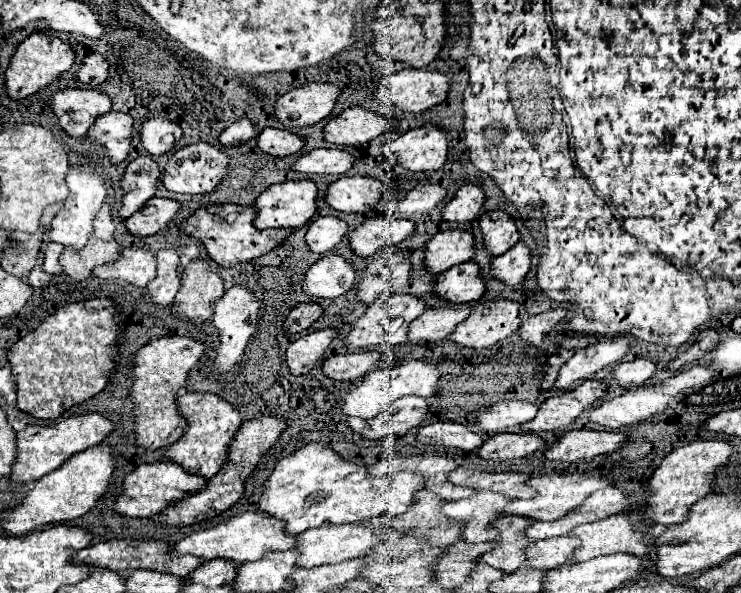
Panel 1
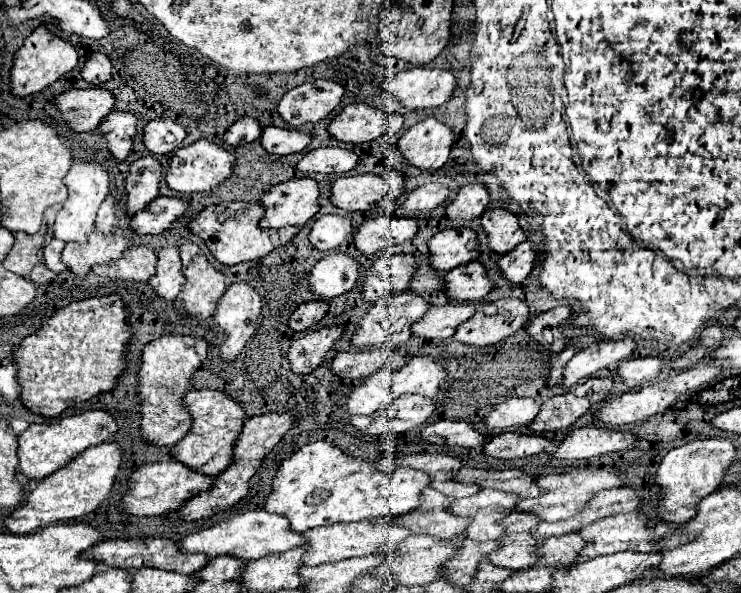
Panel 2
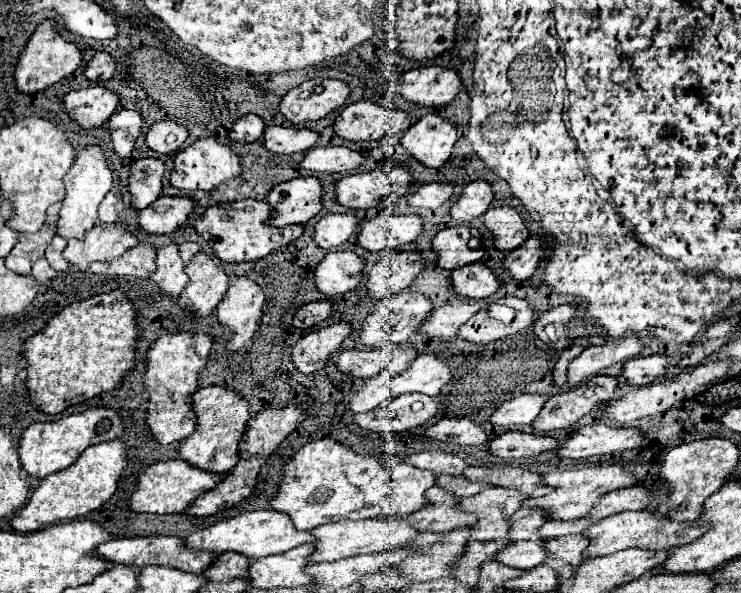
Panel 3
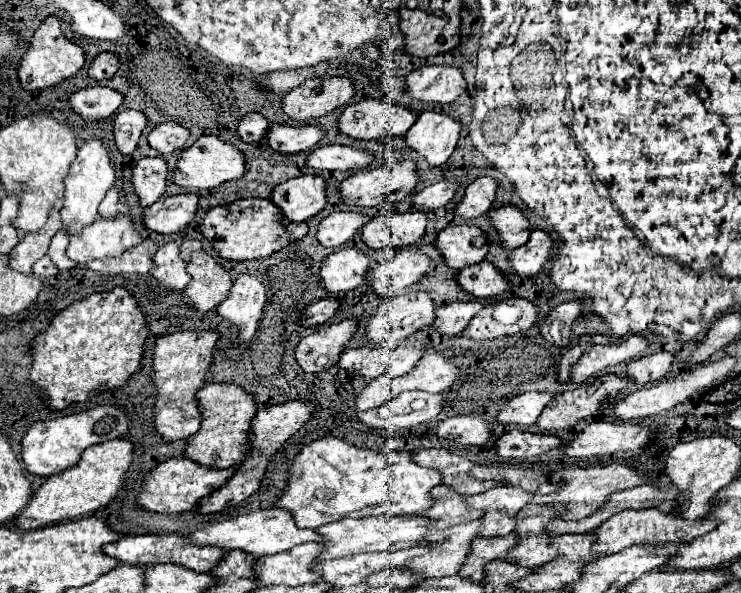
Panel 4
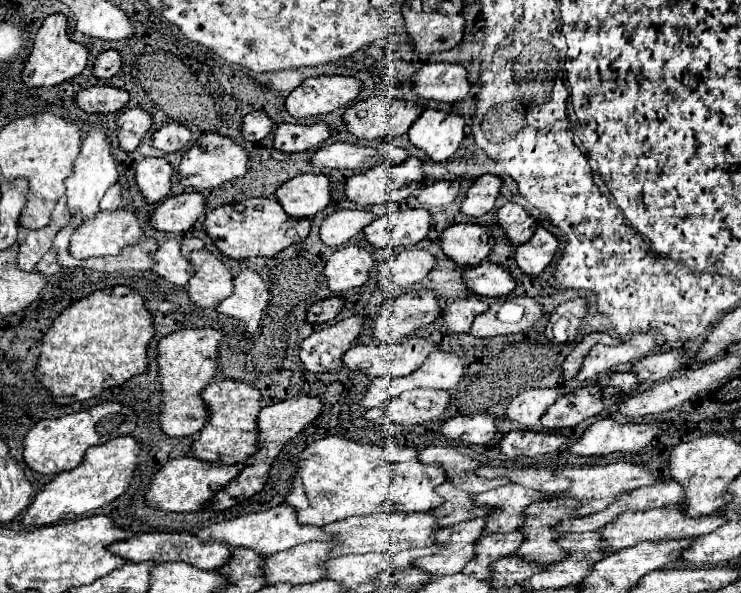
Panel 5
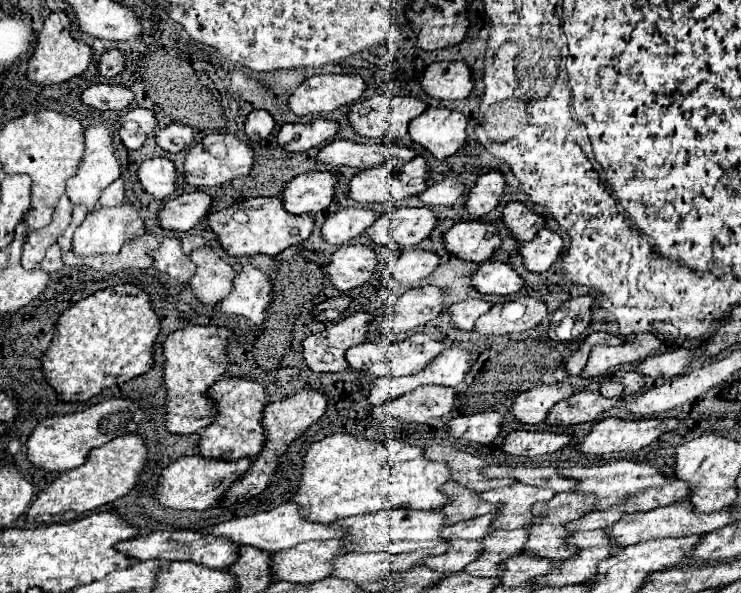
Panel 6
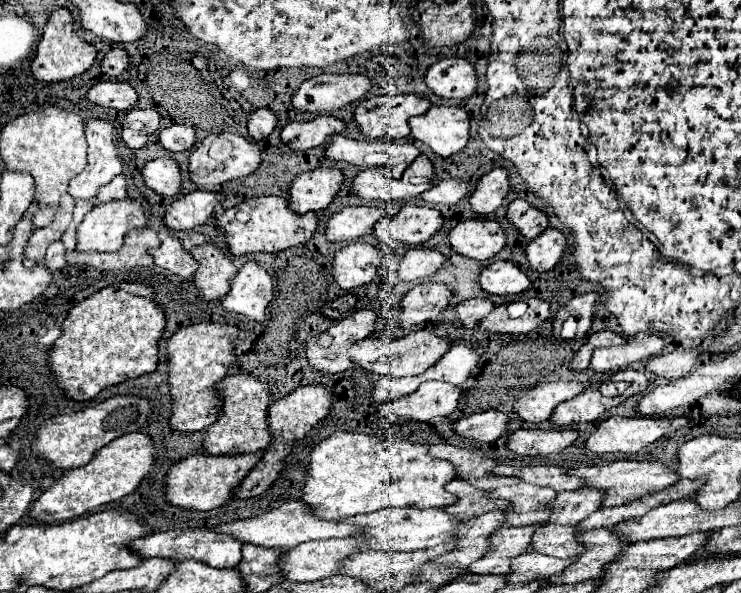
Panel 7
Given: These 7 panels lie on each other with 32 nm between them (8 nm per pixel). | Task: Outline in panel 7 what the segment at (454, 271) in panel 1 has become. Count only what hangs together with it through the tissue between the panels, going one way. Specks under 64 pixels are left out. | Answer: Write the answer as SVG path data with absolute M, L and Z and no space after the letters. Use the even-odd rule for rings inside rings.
M504 260L486 264L478 274L478 284L484 292L498 296L520 294L532 286L528 276L514 262L504 262Z

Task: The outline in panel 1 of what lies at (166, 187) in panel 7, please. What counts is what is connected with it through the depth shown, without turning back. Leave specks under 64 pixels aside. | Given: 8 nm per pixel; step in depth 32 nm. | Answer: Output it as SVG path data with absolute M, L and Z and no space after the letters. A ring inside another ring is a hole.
M138 156L126 166L126 172L120 180L120 188L124 190L122 206L118 210L120 218L132 216L138 212L146 200L150 200L156 192L156 184L160 178L160 170L156 160L150 156Z

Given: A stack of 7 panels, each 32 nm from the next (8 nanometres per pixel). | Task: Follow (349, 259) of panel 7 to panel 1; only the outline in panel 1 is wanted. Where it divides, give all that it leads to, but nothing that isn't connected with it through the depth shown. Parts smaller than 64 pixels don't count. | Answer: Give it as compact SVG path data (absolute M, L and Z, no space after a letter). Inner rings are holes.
M326 254L312 264L302 280L302 290L312 298L338 298L352 288L356 274L348 260L338 254Z

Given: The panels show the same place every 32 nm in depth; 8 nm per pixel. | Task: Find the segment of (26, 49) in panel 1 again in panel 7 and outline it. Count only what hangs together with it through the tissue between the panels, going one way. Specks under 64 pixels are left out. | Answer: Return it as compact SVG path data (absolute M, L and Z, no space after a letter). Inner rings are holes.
M58 8L50 14L50 18L46 22L46 28L44 28L44 32L40 36L40 42L38 42L36 56L30 62L30 70L32 70L34 80L46 82L46 84L62 82L62 80L70 80L70 78L74 78L74 76L78 76L78 74L82 74L90 68L90 64L96 58L96 48L92 44L84 42L74 32L72 26L74 26L74 18L66 8Z

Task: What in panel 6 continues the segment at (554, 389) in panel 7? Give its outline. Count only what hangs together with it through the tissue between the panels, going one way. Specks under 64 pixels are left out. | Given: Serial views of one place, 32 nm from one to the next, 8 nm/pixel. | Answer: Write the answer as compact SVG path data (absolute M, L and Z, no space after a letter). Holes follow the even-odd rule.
M552 384L552 386L536 386L528 392L522 392L516 396L510 414L520 422L528 426L540 426L544 422L544 416L550 412L550 408L564 400L564 396L572 396L576 388L570 384Z

